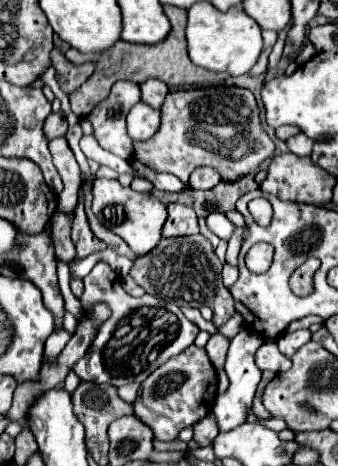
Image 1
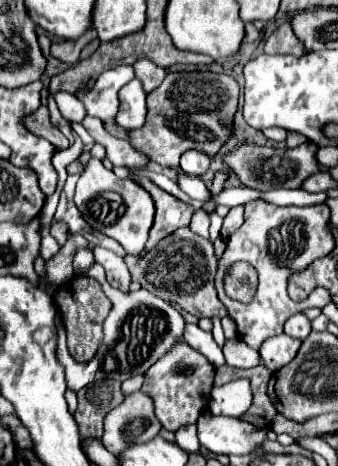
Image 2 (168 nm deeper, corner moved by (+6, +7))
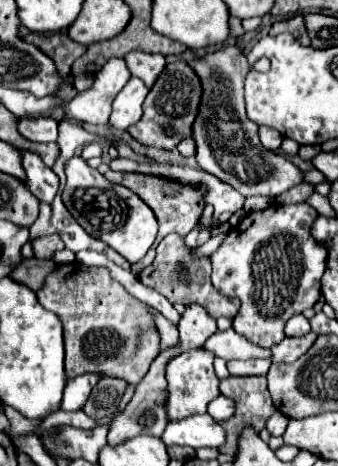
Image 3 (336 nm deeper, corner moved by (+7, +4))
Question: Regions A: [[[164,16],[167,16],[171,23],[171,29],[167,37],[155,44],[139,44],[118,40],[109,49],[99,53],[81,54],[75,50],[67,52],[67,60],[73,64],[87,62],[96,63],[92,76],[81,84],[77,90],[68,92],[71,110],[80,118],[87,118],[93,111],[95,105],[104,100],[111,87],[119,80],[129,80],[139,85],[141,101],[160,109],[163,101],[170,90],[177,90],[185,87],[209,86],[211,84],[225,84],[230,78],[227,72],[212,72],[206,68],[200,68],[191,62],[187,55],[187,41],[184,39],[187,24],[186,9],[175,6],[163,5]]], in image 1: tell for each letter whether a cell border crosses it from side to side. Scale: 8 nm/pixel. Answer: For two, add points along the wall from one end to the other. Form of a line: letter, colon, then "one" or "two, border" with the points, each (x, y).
A: two, border (139, 85), (149, 78), (155, 78), (162, 80), (171, 89)

